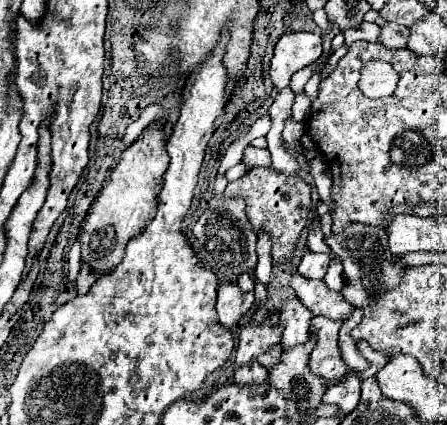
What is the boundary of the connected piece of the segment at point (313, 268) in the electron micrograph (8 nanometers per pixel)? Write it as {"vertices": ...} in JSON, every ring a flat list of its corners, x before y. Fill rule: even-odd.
{"vertices":[[304,250,304,256,298,264,298,272,306,278,324,278,330,264,328,254,316,254,312,250]]}

